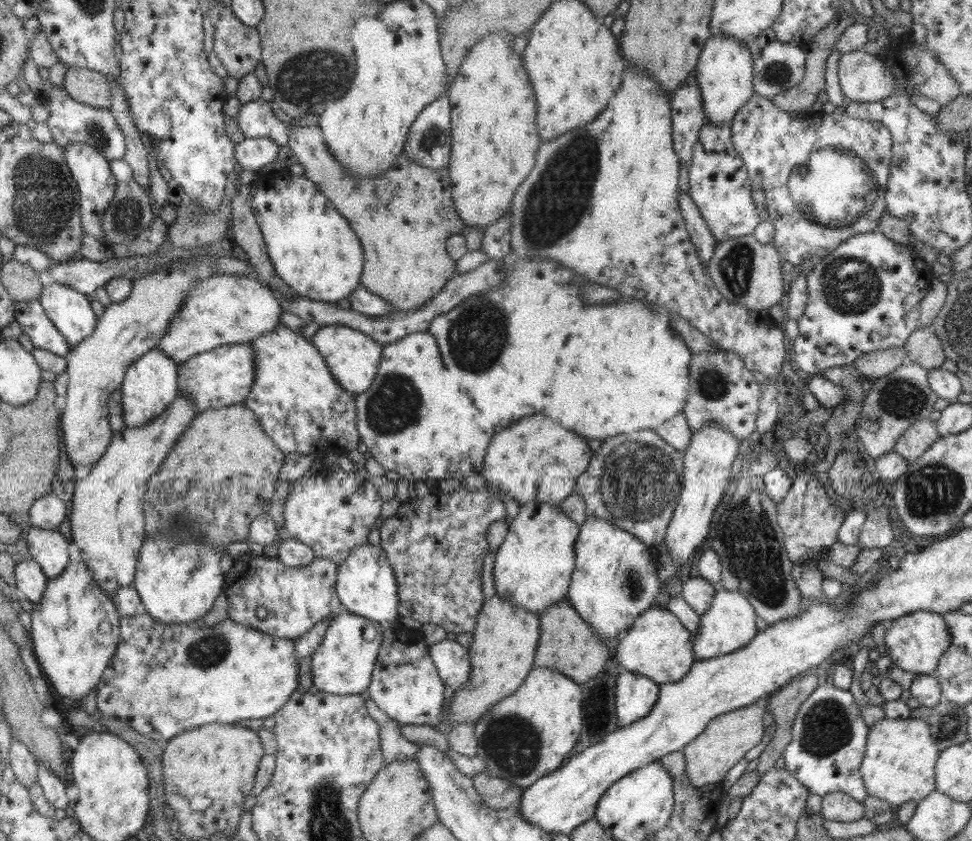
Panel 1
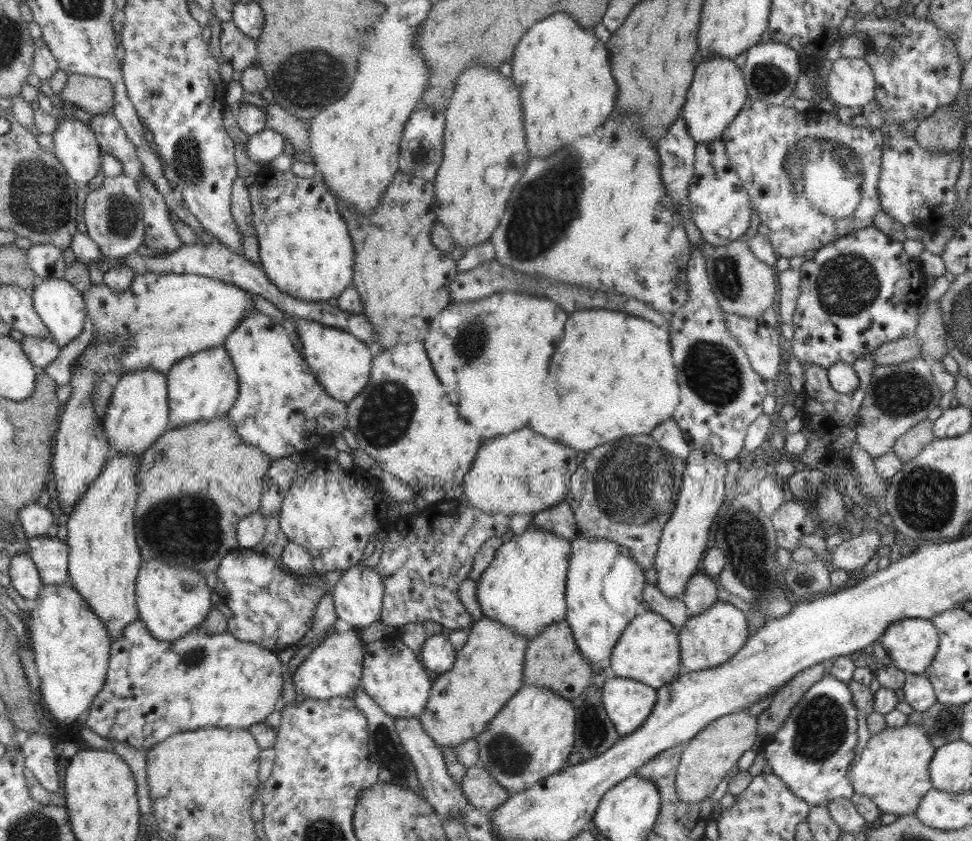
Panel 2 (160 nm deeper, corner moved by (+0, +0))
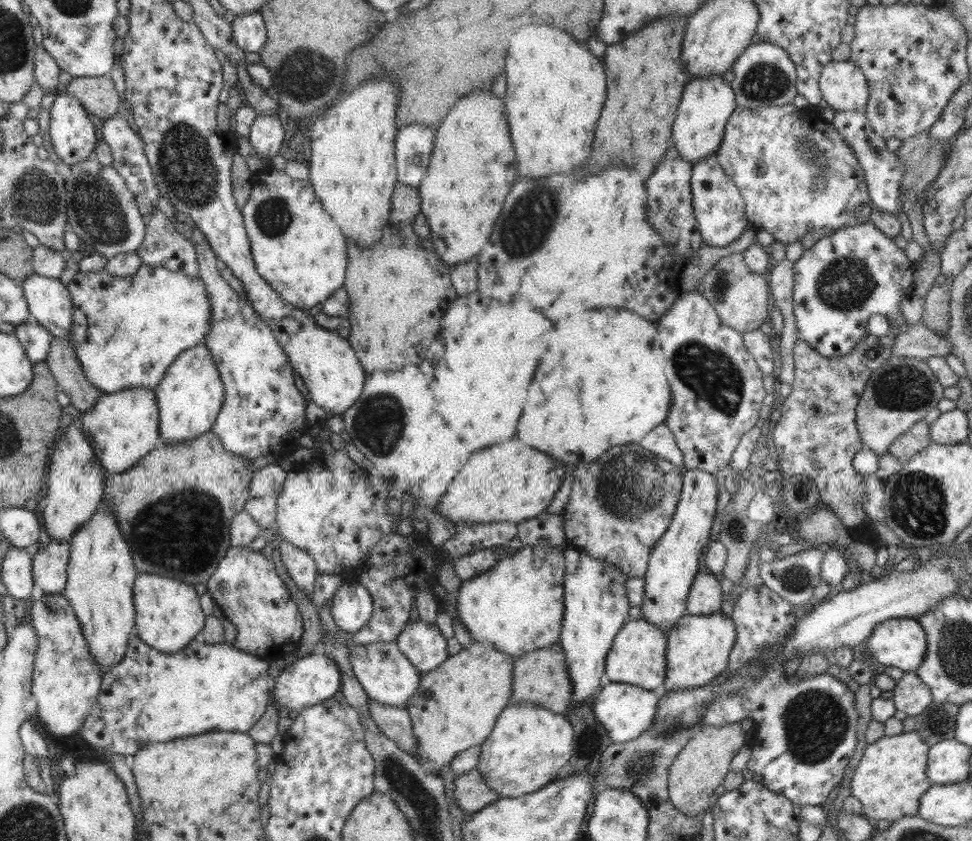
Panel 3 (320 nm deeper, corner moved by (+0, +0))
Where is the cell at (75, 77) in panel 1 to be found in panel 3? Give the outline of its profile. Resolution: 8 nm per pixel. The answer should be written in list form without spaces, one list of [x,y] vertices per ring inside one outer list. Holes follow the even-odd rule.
[[[74,77],[68,85],[59,84],[57,92],[78,99],[88,113],[102,121],[124,111],[111,77]]]

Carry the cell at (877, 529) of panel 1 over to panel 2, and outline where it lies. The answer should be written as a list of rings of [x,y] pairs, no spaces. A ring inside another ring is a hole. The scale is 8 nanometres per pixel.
[[[873,528],[857,536],[848,537],[833,549],[832,561],[838,570],[865,569],[881,544],[881,535]]]

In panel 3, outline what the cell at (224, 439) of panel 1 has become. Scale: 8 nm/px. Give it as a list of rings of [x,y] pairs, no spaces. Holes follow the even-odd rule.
[[[212,430],[189,440],[186,443],[170,444],[160,443],[155,449],[143,456],[139,462],[129,471],[119,473],[118,475],[106,475],[104,480],[103,500],[111,504],[111,511],[115,514],[122,537],[126,538],[126,543],[130,546],[130,556],[138,573],[159,574],[166,578],[176,578],[180,582],[188,584],[202,584],[207,581],[212,573],[216,570],[218,563],[231,547],[229,526],[232,517],[243,510],[244,503],[249,499],[250,484],[252,481],[254,469],[252,468],[251,459],[230,454],[224,447],[218,435],[212,433]]]

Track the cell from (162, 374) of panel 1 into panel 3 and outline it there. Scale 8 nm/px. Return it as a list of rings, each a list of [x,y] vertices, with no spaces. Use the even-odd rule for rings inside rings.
[[[125,388],[101,396],[94,408],[83,412],[82,429],[92,441],[95,457],[106,474],[129,471],[139,460],[161,443],[160,411],[155,392],[149,388]]]

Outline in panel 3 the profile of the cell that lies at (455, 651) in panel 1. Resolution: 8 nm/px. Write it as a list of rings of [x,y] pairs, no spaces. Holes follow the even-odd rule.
[[[409,621],[395,638],[398,648],[420,673],[433,671],[448,657],[447,639],[434,623]]]

